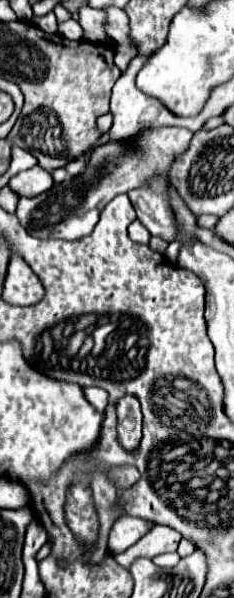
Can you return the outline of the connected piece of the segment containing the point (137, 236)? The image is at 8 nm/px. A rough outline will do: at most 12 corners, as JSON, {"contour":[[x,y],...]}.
{"contour":[[141,222],[129,226],[129,238],[139,244],[149,244],[151,234]]}

